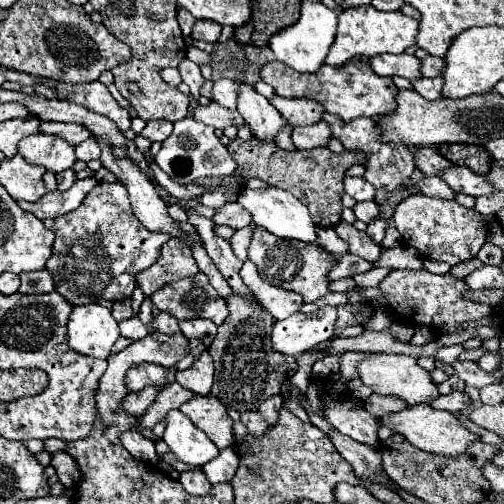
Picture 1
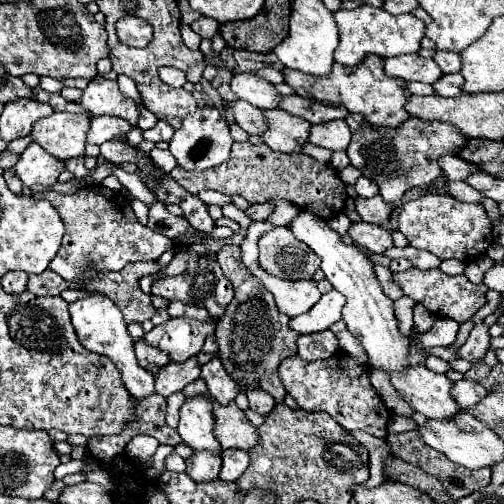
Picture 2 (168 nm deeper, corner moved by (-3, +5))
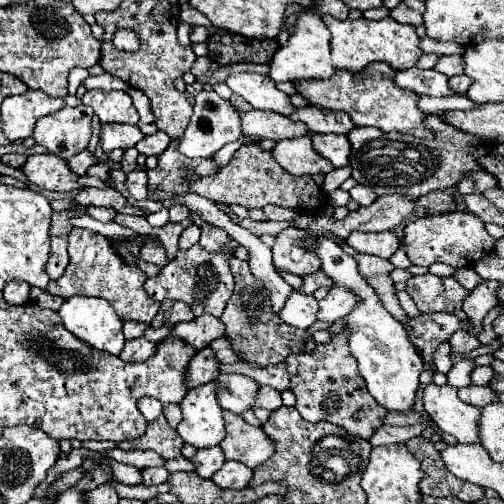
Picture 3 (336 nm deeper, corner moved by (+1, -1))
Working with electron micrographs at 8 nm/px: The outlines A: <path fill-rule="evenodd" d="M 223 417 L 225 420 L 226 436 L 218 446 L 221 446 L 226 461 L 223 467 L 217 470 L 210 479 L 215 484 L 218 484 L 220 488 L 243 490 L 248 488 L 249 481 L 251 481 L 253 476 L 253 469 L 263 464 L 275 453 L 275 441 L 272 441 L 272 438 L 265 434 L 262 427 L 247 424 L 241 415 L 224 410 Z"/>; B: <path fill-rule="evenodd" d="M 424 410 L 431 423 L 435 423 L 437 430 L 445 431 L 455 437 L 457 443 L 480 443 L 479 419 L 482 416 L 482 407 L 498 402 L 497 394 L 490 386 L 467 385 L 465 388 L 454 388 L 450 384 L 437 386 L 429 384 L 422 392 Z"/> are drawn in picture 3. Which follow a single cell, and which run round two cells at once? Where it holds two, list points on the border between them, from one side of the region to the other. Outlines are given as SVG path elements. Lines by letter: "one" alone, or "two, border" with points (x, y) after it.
A: two, border (226, 460), (234, 459), (240, 461), (252, 469)
B: two, border (458, 389), (457, 394), (461, 399), (481, 408)

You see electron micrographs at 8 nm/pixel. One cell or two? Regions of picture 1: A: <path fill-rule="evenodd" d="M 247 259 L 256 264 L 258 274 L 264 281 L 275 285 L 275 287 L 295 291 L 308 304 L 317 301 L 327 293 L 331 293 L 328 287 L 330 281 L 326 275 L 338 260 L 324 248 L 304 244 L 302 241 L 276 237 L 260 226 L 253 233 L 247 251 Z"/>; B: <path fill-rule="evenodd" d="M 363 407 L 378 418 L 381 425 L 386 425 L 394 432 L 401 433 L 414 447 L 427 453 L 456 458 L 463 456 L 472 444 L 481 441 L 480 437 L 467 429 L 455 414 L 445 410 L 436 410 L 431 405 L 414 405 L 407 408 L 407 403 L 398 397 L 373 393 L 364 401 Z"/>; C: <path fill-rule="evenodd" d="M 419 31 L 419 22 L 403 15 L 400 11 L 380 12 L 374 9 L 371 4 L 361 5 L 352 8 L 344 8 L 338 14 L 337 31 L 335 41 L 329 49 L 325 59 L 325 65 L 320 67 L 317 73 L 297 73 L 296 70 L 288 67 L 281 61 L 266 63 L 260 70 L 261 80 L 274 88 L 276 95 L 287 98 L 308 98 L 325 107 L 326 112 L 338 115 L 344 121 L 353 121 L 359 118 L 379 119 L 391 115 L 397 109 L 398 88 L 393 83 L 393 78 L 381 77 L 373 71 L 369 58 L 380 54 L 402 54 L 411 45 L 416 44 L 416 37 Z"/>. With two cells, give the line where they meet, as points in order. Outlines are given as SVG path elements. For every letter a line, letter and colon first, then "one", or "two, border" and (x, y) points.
A: one
B: two, border (406, 408), (404, 407), (397, 412), (392, 412), (378, 418)
C: two, border (368, 58), (356, 56), (344, 64), (325, 64)

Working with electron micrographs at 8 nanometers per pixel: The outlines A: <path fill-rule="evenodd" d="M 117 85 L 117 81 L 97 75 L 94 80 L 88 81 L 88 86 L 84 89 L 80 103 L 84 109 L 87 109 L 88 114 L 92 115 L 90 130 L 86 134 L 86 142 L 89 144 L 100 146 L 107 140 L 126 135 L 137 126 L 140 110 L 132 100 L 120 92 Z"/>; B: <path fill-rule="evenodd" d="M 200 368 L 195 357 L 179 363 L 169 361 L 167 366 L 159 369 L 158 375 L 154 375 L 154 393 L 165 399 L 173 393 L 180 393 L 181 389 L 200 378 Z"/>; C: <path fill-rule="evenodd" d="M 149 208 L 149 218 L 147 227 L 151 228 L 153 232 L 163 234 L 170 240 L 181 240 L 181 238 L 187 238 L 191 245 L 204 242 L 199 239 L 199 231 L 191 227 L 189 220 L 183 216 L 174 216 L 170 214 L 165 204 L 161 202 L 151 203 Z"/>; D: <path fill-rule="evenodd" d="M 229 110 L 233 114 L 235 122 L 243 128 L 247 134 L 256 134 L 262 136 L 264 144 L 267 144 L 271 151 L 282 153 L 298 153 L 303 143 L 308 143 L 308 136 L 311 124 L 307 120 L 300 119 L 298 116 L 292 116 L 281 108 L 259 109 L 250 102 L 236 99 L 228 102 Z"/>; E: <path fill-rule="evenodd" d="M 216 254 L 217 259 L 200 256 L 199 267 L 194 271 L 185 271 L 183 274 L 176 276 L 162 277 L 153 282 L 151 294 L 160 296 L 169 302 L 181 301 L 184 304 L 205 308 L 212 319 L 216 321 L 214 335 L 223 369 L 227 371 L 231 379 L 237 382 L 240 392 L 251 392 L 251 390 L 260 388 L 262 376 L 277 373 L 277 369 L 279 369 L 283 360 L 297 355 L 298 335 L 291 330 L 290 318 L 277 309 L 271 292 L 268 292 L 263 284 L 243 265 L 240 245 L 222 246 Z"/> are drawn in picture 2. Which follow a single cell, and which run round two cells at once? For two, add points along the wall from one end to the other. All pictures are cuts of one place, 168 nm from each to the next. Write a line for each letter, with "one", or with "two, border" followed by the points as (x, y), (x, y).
A: two, border (92, 116), (115, 115), (134, 126)
B: one
C: one
D: two, border (262, 109), (261, 111), (265, 119), (265, 129), (262, 135)
E: two, border (217, 259), (216, 262), (222, 274), (232, 285), (233, 297), (222, 315), (215, 320)

